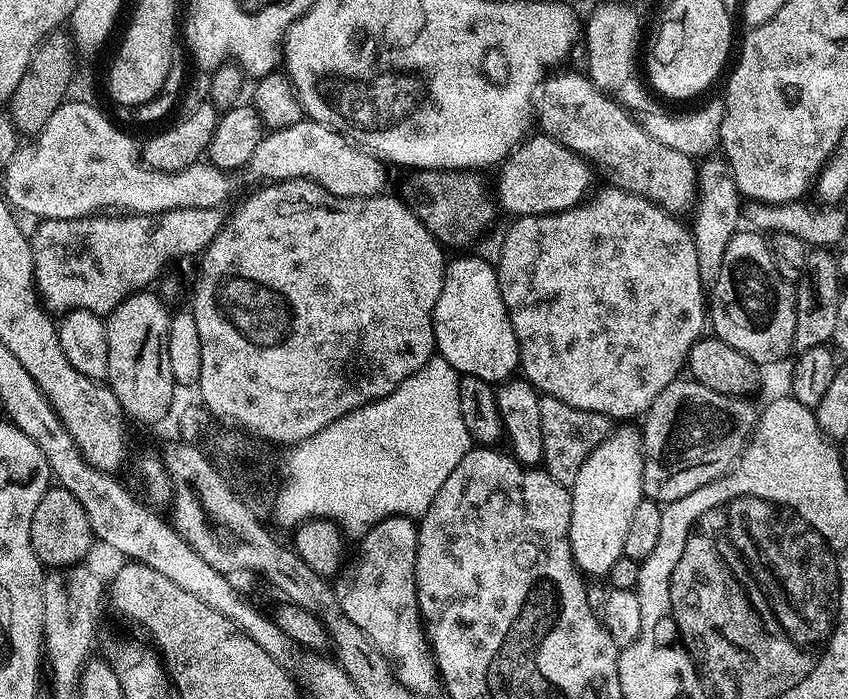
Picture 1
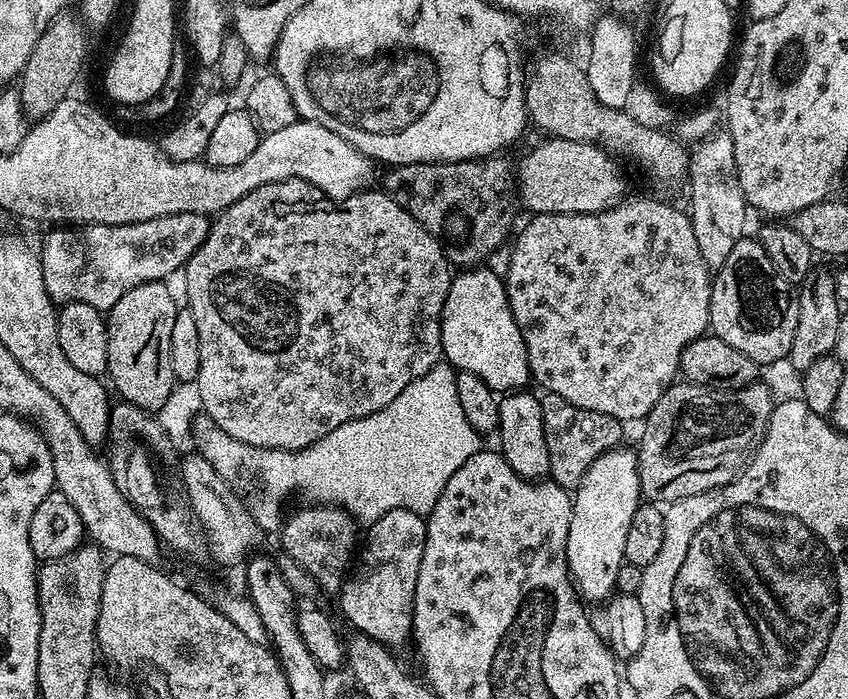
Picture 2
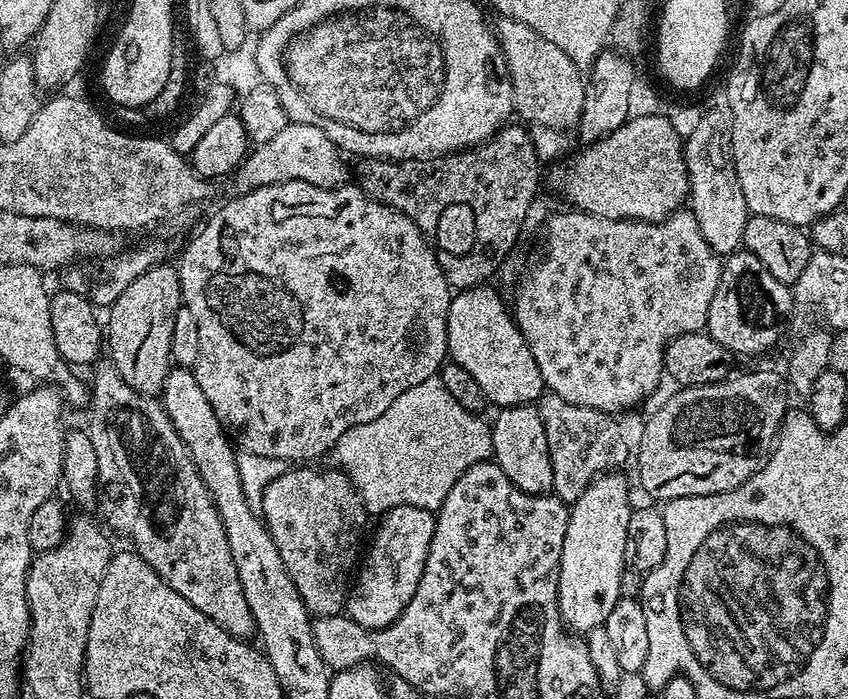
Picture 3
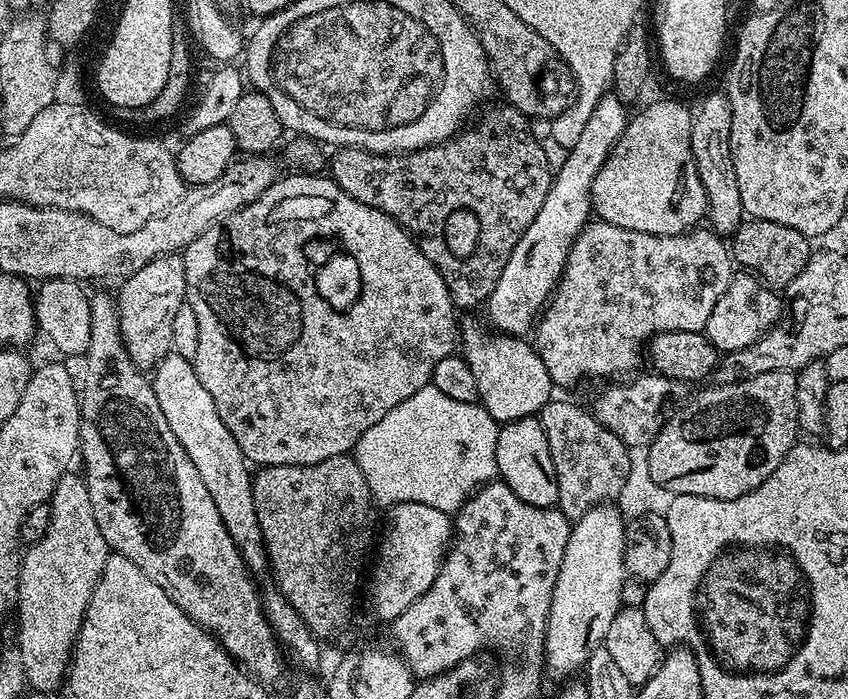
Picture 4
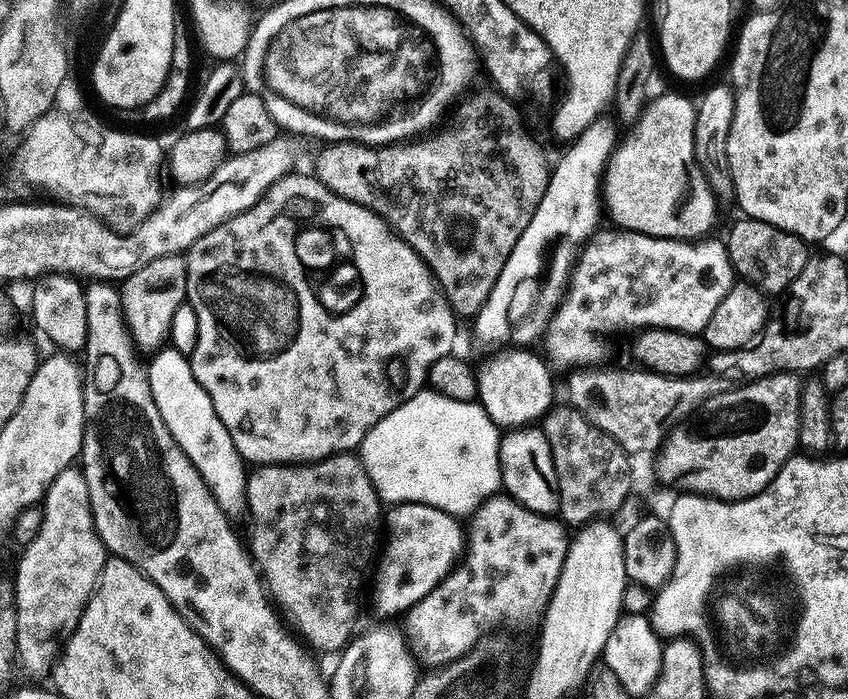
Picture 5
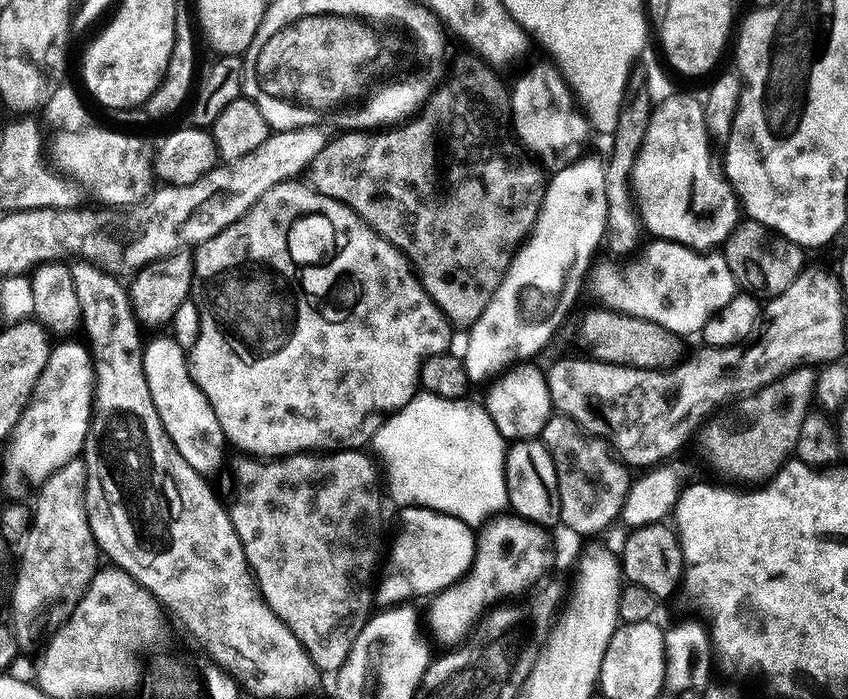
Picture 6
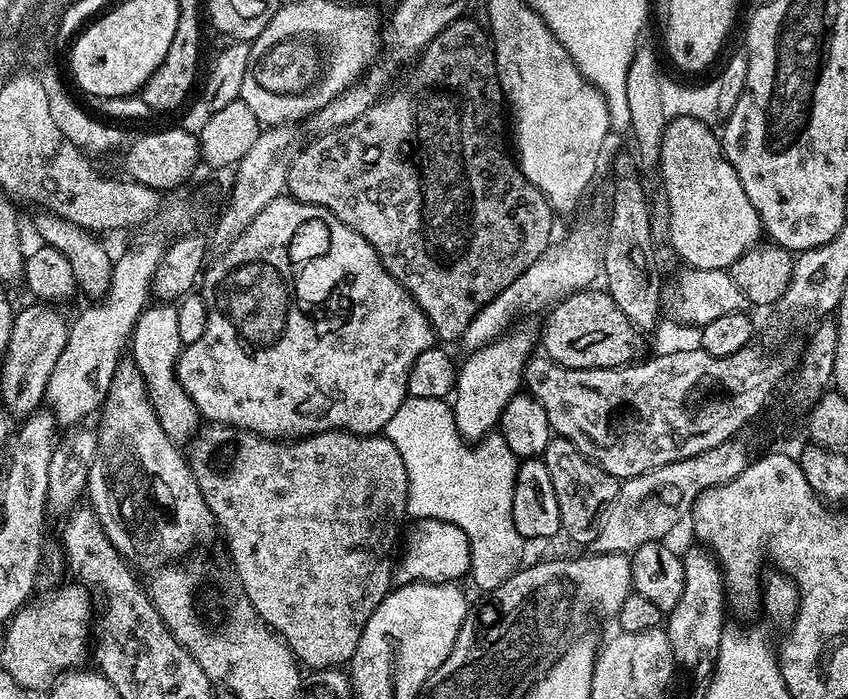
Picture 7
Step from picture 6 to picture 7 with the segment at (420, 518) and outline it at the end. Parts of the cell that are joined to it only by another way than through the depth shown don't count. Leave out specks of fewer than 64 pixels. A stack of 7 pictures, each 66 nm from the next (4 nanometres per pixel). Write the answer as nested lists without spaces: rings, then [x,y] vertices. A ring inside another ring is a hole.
[[[417,520],[411,525],[408,541],[404,544],[404,553],[399,553],[394,568],[394,580],[397,585],[446,584],[459,581],[459,576],[467,577],[472,566],[472,551],[468,545],[468,535],[461,528],[441,520]]]

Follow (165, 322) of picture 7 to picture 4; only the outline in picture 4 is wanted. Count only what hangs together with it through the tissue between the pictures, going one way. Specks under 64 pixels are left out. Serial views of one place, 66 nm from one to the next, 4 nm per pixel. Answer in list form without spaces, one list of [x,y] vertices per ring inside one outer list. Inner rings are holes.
[[[169,354],[156,365],[151,381],[158,406],[162,406],[162,414],[166,414],[170,430],[174,430],[174,438],[178,438],[190,462],[194,462],[194,470],[198,470],[198,478],[202,478],[206,490],[210,490],[212,504],[218,514],[222,514],[222,522],[226,530],[230,530],[230,538],[234,538],[244,565],[253,574],[259,574],[263,568],[265,571],[269,567],[268,552],[264,549],[258,514],[254,510],[254,476],[251,471],[248,473],[249,461],[244,459],[238,442],[234,442],[234,434],[226,430],[226,422],[218,418],[214,398],[210,398],[206,386],[202,386],[193,361]]]

